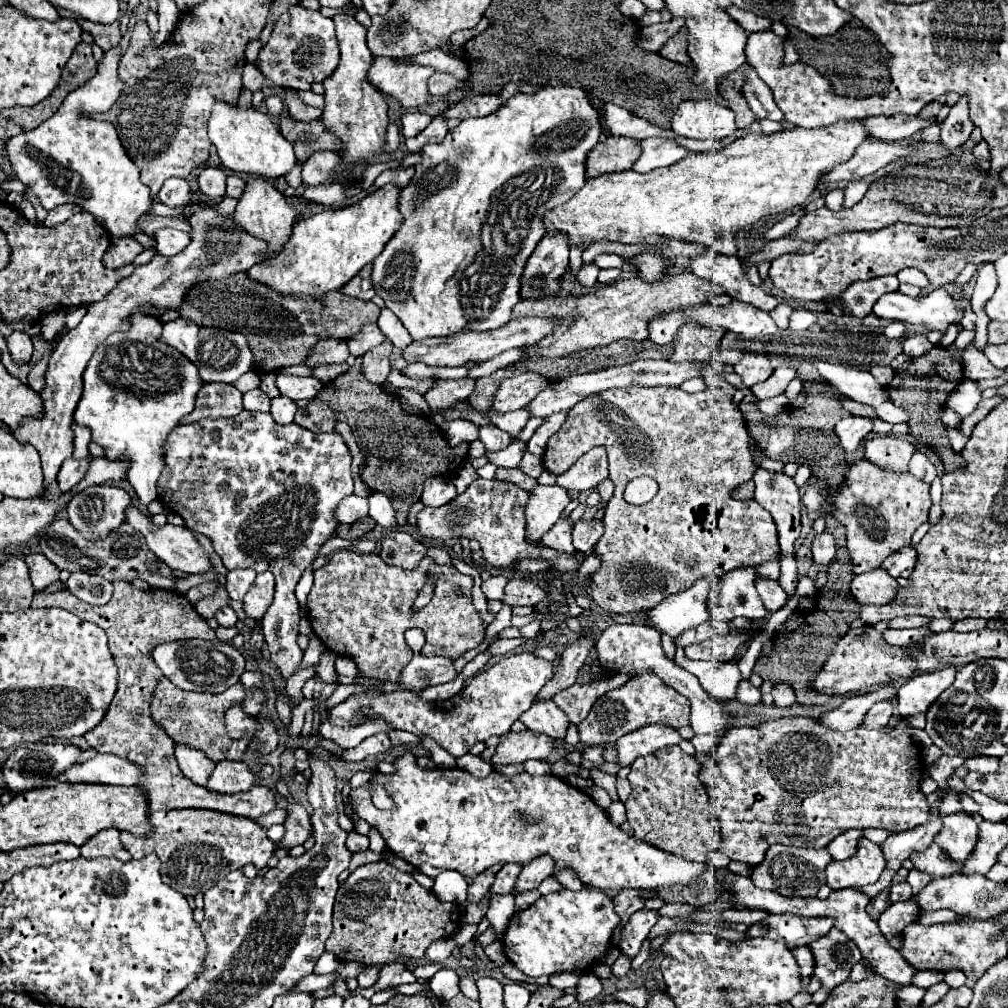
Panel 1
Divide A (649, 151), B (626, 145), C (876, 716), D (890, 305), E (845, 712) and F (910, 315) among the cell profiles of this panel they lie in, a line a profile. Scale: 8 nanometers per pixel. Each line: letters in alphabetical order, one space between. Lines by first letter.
A
B
C
D F
E

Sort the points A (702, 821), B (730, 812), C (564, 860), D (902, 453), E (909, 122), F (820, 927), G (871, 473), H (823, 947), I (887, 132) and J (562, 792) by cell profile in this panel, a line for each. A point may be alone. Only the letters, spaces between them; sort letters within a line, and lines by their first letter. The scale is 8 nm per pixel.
A
B
C J
D
E I
F
G
H

